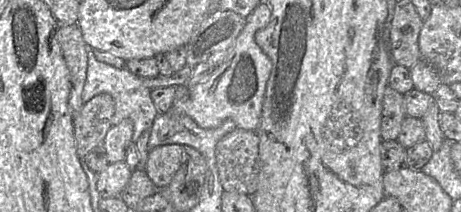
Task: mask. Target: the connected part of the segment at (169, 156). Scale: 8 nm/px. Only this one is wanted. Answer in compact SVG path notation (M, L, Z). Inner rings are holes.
M182 145L157 146L148 151L144 171L153 184L161 189L170 183L183 162L184 148Z

